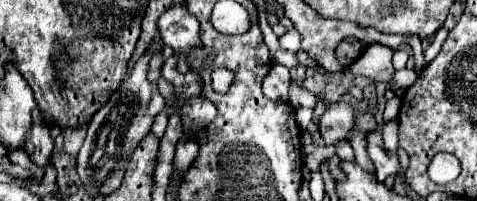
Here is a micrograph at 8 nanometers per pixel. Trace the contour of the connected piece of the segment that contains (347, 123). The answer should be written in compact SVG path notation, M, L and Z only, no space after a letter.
M344 102L328 104L326 112L320 118L320 134L324 144L336 144L348 136L354 128L354 108Z

